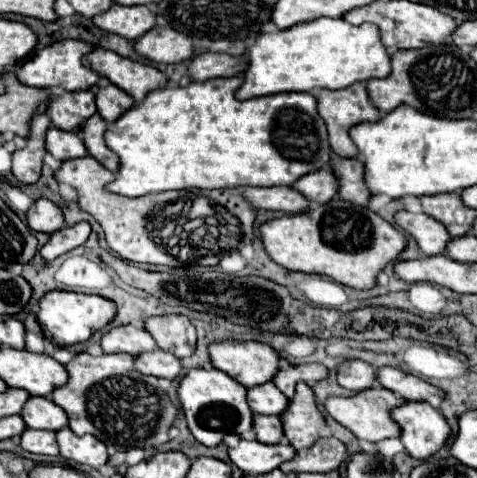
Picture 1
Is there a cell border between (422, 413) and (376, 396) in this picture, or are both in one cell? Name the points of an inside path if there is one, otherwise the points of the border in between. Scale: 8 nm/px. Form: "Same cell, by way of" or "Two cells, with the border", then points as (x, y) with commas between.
Two cells, with the border (399, 438), (400, 428), (398, 428), (390, 412), (395, 407), (401, 406), (405, 401)

